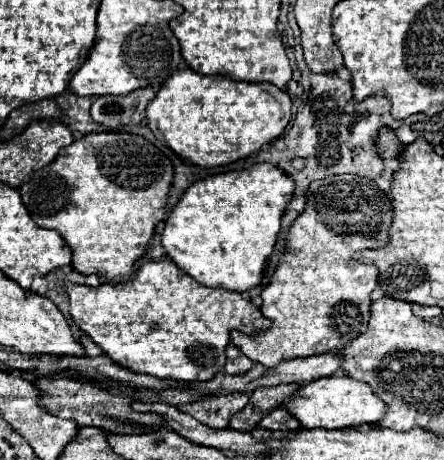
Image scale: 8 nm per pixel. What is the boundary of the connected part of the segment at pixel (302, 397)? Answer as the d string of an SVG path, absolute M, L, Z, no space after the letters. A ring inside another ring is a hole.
M322 377L304 385L288 403L286 409L306 427L306 429L342 429L374 425L386 415L386 403L370 389L370 385L350 379L350 377Z

